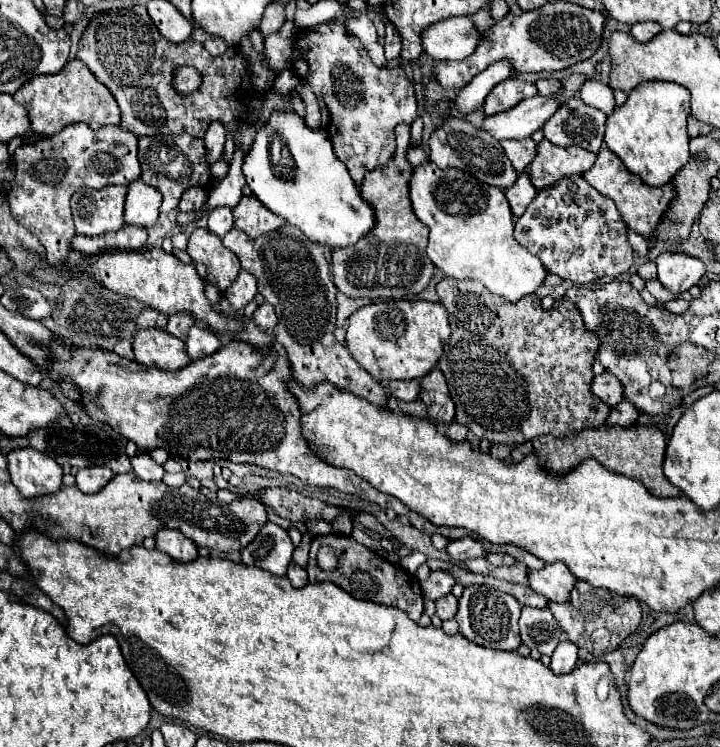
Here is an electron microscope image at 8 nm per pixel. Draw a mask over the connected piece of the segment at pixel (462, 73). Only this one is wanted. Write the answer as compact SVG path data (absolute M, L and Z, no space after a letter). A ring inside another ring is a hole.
M553 1L537 11L525 11L523 15L515 17L513 13L507 13L503 19L499 19L491 35L477 47L477 51L465 59L465 61L437 61L435 75L437 81L443 87L463 87L467 85L477 73L487 69L497 59L509 59L517 71L561 71L565 67L571 67L579 61L589 59L603 37L607 17L601 11L591 11L573 3L565 1Z

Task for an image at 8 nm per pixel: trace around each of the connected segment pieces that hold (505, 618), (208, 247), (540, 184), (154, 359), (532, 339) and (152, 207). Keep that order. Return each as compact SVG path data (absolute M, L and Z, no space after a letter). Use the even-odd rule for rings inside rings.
M469 585L465 587L459 599L459 611L455 615L455 621L459 623L461 635L471 639L473 643L485 645L489 649L517 651L517 647L521 645L519 625L517 625L519 613L521 613L521 605L511 595L481 585Z
M195 229L189 237L187 253L193 263L203 263L207 267L207 281L225 291L239 275L239 259L223 247L221 239L207 229Z
M543 139L537 145L537 159L533 159L533 163L525 169L531 177L531 183L537 189L549 187L553 185L557 179L565 177L565 175L581 175L583 171L589 171L595 163L597 155L569 145L569 147L559 147L549 143L547 139Z
M139 329L133 337L135 359L145 367L175 371L189 363L185 343L161 329Z
M449 277L437 283L437 295L441 305L449 311L451 321L451 337L445 343L439 369L447 379L455 403L455 421L465 425L477 439L513 447L541 435L563 439L579 435L583 429L605 425L611 409L589 391L589 383L593 381L591 365L595 361L599 339L585 331L581 317L573 311L573 303L561 299L555 301L549 311L543 311L535 295L509 303L489 293L481 283L455 281Z
M133 181L125 199L125 223L137 227L153 227L159 219L161 193L143 181Z

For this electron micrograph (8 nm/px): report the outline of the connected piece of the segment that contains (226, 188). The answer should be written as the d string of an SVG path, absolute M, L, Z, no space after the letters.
M235 151L235 157L231 161L227 177L221 183L217 183L217 187L209 193L209 201L197 210L197 220L217 205L235 207L239 203L239 199L243 197L243 187L247 185L245 177L243 177L243 171L241 171L241 165L243 165L243 155L241 155L241 151Z

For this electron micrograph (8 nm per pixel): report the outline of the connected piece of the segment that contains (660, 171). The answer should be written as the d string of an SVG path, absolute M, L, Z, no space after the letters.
M647 81L635 87L625 105L607 117L605 145L647 185L663 185L689 161L689 91L669 81Z

